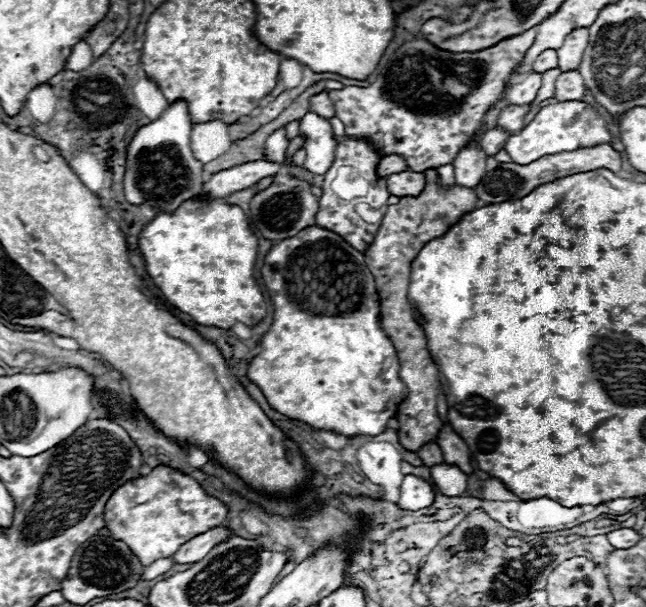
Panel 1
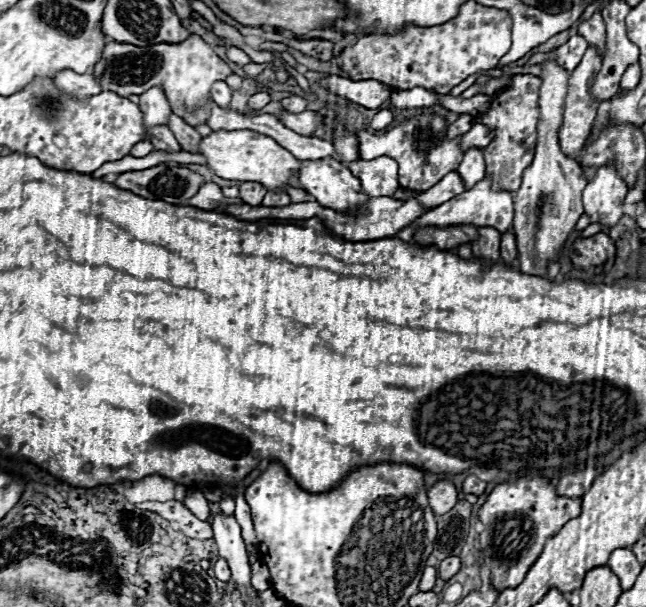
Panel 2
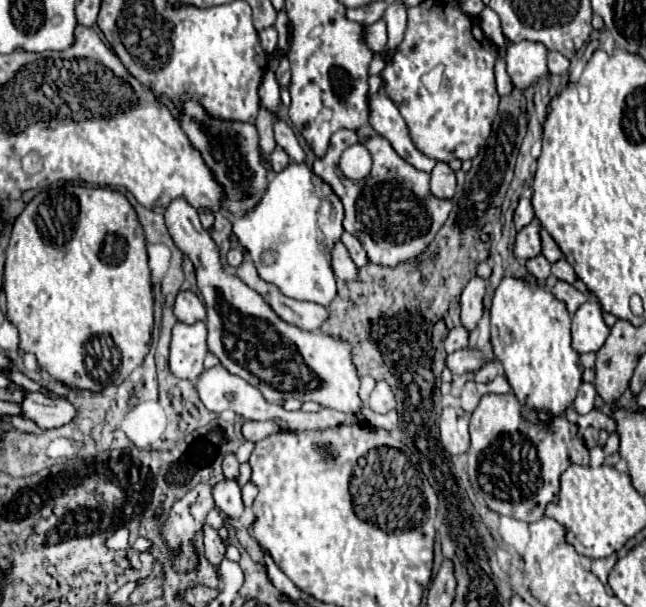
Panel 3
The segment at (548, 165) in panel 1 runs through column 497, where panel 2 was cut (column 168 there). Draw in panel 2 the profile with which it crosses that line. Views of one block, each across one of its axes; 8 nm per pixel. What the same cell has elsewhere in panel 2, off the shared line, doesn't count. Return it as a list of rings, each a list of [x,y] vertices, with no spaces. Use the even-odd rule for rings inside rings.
[[[158,164],[148,170],[122,172],[114,180],[114,184],[142,198],[186,206],[186,200],[190,200],[198,192],[204,180],[200,174],[188,168],[168,168],[166,164]]]

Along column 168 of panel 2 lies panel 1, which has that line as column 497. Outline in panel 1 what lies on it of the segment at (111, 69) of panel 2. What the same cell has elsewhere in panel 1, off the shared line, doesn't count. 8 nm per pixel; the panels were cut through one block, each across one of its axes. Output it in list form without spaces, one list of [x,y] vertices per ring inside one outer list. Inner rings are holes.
[[[536,26],[526,30],[524,34],[506,38],[496,46],[480,52],[464,52],[452,54],[424,42],[424,38],[414,38],[404,42],[394,54],[382,58],[380,74],[374,84],[360,88],[360,86],[346,86],[342,90],[330,90],[332,102],[336,102],[336,116],[346,126],[346,136],[366,136],[380,148],[386,156],[400,154],[408,158],[408,168],[414,172],[424,172],[428,168],[438,168],[444,164],[452,164],[458,152],[472,140],[472,136],[480,130],[484,114],[496,106],[506,90],[506,82],[514,68],[522,64],[528,48],[536,40]]]

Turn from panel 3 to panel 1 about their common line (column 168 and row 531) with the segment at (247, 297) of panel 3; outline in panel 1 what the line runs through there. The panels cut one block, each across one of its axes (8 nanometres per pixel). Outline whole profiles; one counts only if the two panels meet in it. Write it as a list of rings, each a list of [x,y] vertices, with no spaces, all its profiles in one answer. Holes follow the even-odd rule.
[[[216,526],[216,528],[210,528],[202,534],[198,534],[196,538],[188,540],[184,546],[180,546],[180,550],[172,556],[178,564],[186,564],[186,562],[198,562],[200,558],[204,558],[214,546],[222,544],[224,540],[232,538],[232,530],[224,528],[224,526]]]

